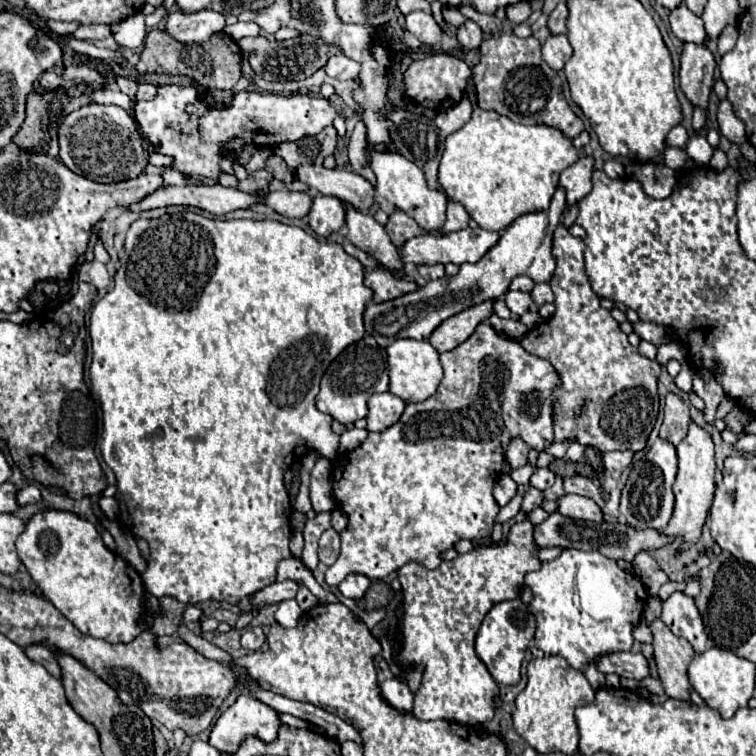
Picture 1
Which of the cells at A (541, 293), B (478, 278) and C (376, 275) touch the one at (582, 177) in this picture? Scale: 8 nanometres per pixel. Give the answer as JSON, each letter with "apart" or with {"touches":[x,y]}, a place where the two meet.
{"A":"apart","B":{"touches":[565,194]},"C":"apart"}

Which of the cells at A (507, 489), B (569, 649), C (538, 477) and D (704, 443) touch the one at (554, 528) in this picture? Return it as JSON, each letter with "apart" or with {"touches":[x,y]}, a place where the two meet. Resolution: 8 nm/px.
{"A":"apart","B":{"touches":[592,550]},"C":"apart","D":{"touches":[670,534]}}

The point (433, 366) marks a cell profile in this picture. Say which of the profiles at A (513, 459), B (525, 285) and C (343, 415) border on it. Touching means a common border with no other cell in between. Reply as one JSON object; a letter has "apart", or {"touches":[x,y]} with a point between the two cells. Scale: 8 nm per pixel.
{"A":"apart","B":"apart","C":{"touches":[387,368]}}

